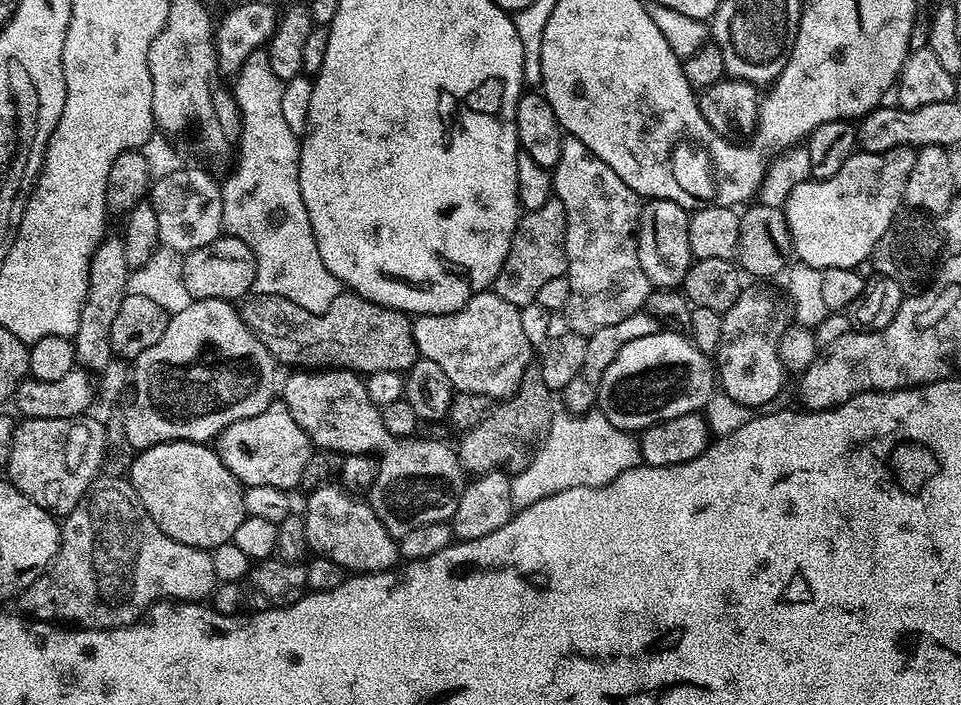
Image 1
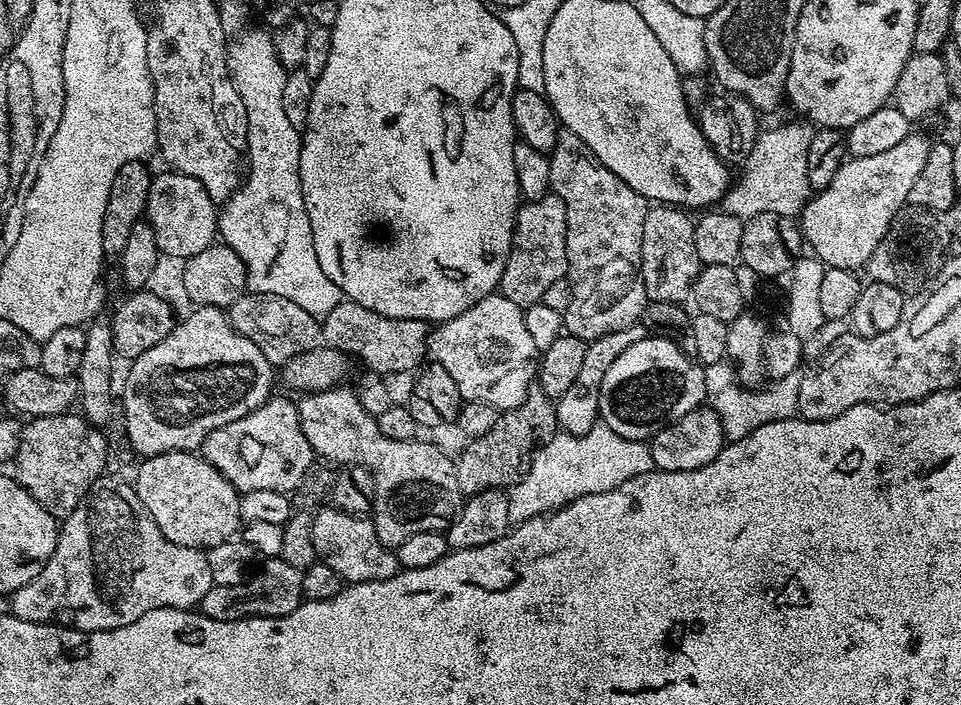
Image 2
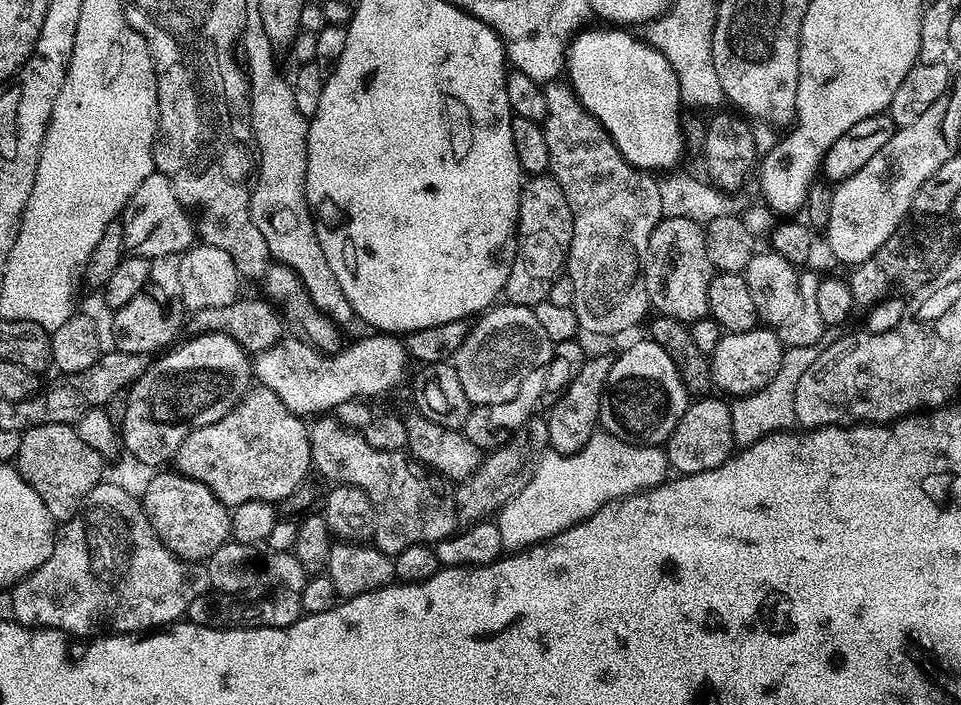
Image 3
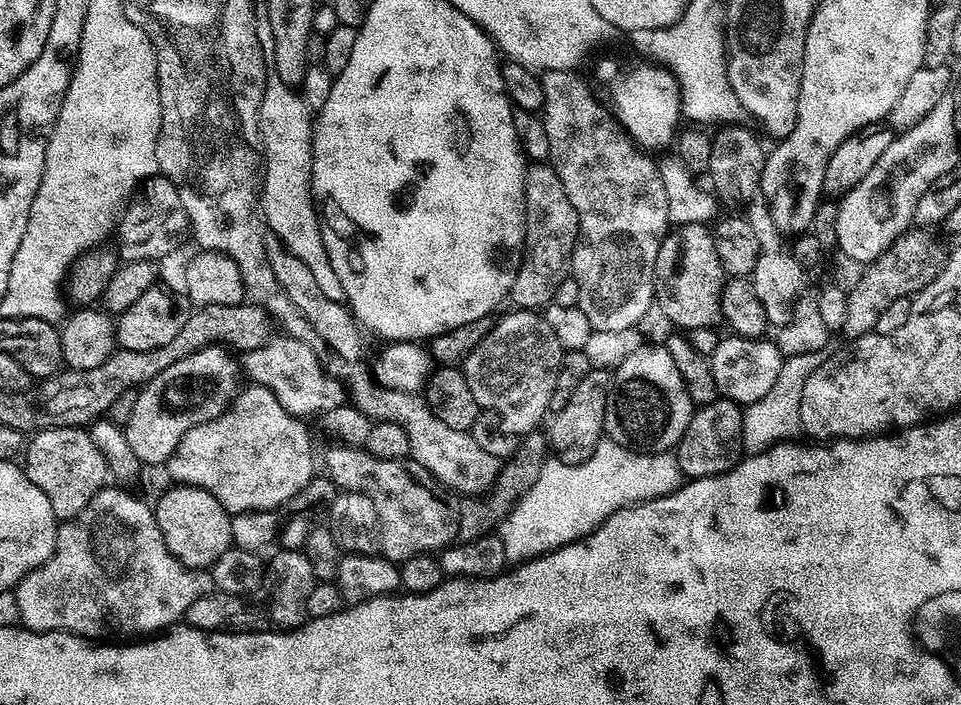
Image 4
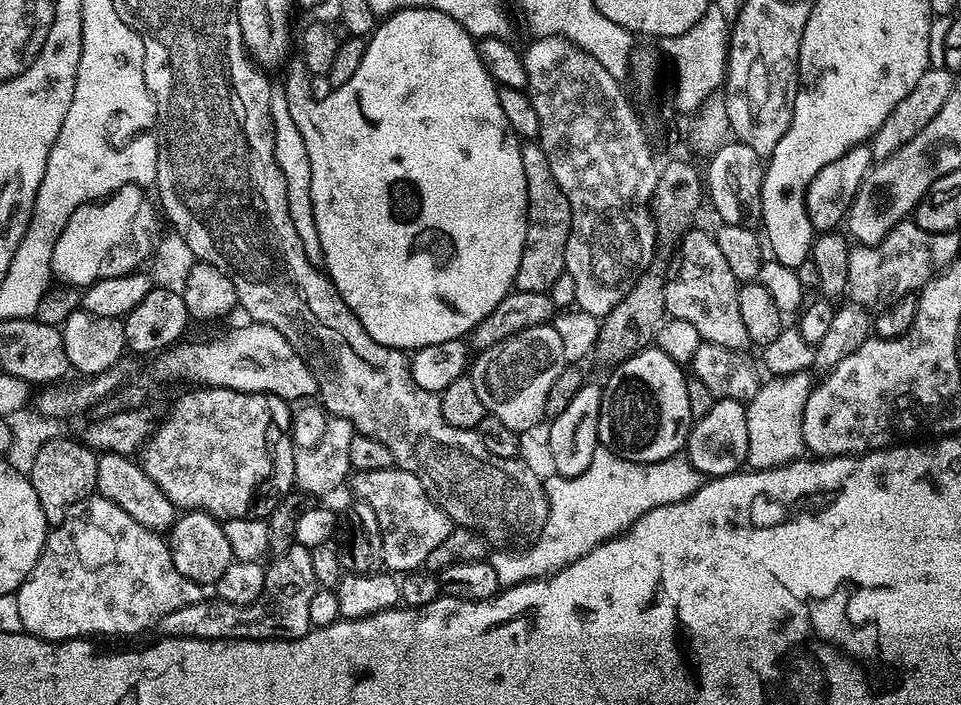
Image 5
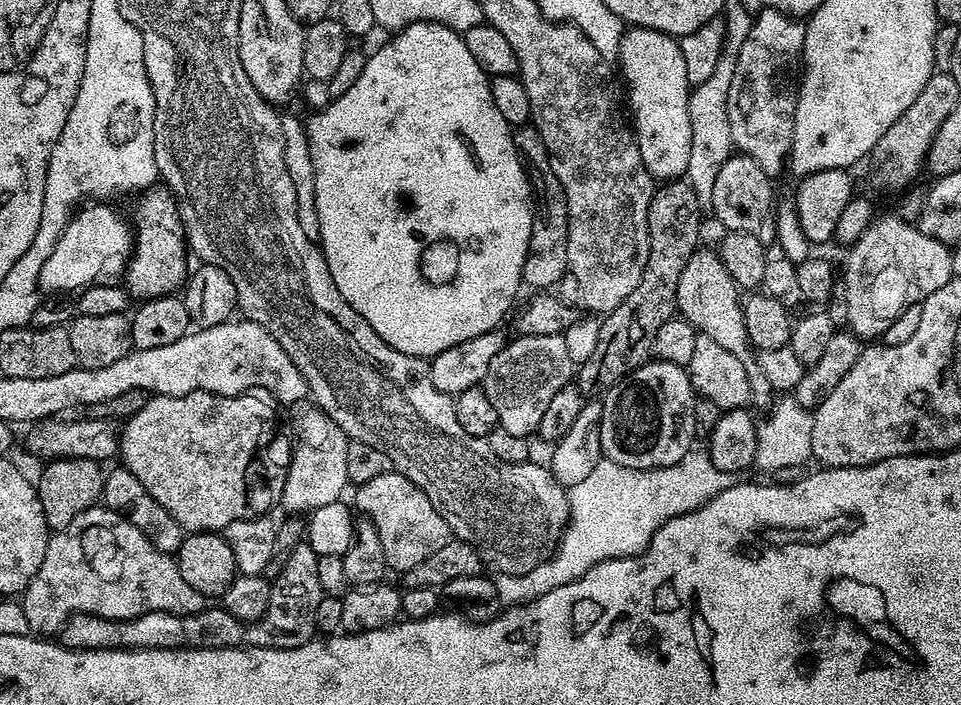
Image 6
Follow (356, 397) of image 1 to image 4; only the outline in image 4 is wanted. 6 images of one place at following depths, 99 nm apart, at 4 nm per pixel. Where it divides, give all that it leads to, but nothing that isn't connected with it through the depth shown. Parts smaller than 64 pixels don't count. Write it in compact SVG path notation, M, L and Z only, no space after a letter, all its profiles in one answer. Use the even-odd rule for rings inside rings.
M347 447L332 449L324 458L323 471L337 489L366 494L366 498L374 502L380 527L379 555L393 562L403 562L415 556L439 553L456 540L459 507L455 503L452 505L453 497L444 485L420 463L411 458L374 458L363 447Z

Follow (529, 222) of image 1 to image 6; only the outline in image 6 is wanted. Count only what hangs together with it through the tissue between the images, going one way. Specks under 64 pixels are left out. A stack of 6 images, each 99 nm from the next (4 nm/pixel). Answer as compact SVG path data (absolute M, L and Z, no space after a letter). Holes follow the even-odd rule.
M520 126L514 132L516 149L524 162L529 181L535 195L540 196L548 205L539 209L532 218L530 246L526 250L526 262L522 266L523 283L534 288L532 290L555 289L558 278L566 275L568 270L568 207L558 191L556 175L552 172L552 156L546 150L539 132L532 126Z

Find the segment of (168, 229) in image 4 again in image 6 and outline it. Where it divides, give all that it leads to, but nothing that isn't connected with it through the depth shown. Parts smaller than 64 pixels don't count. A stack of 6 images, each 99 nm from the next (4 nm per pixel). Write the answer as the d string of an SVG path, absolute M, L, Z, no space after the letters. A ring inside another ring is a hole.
M107 203L93 204L93 208L81 207L73 215L54 246L54 254L46 258L40 275L40 287L45 293L72 294L91 284L110 284L123 277L133 250L133 229L129 221L127 224L114 209L104 205Z

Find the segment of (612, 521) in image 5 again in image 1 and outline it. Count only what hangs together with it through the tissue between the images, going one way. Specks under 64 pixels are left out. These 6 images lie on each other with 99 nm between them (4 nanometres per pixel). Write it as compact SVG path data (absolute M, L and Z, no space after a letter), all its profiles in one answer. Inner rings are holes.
M591 410L583 414L563 415L553 415L552 424L543 437L542 443L532 453L528 463L511 477L510 498L513 509L519 510L526 506L534 506L534 502L550 494L558 494L562 490L570 490L578 486L597 488L610 483L614 478L618 478L618 474L637 467L641 463L637 437L633 433L625 432L624 429L614 426L604 417L603 412Z

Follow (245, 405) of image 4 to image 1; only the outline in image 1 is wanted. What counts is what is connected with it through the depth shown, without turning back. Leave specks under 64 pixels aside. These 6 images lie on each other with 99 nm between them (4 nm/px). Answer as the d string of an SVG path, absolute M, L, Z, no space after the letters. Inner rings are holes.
M273 406L262 410L262 414L254 414L250 418L242 418L220 431L214 441L216 453L220 461L227 466L230 474L234 474L245 486L278 486L285 490L295 489L302 478L302 470L306 470L306 462L314 448L308 435L294 422L294 418L283 406Z

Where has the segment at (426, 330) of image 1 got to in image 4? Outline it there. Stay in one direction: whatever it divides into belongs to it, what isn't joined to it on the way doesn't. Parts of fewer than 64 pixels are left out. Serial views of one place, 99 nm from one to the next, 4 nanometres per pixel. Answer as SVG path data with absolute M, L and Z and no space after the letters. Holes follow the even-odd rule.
M511 310L504 317L497 319L492 329L474 346L462 361L462 371L466 378L466 386L481 409L489 408L500 416L502 426L510 430L510 434L525 437L535 433L540 423L545 423L549 415L550 394L554 394L554 382L558 378L560 360L564 357L564 347L558 342L554 330L544 321L543 315L536 310Z

